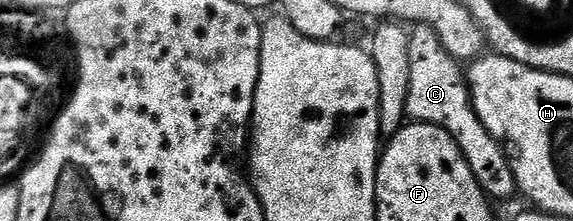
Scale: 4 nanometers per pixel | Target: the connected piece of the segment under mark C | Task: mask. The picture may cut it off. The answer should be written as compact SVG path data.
M418 24L410 32L409 42L411 91L407 94L406 118L413 123L434 125L447 131L447 135L455 139L459 151L467 159L486 197L494 202L511 200L513 193L518 192L517 180L513 177L513 170L509 168L504 148L485 130L485 124L478 119L477 113L473 110L469 83L462 66L454 57L447 55L447 51L441 46L441 40L437 38L436 31L431 27Z

